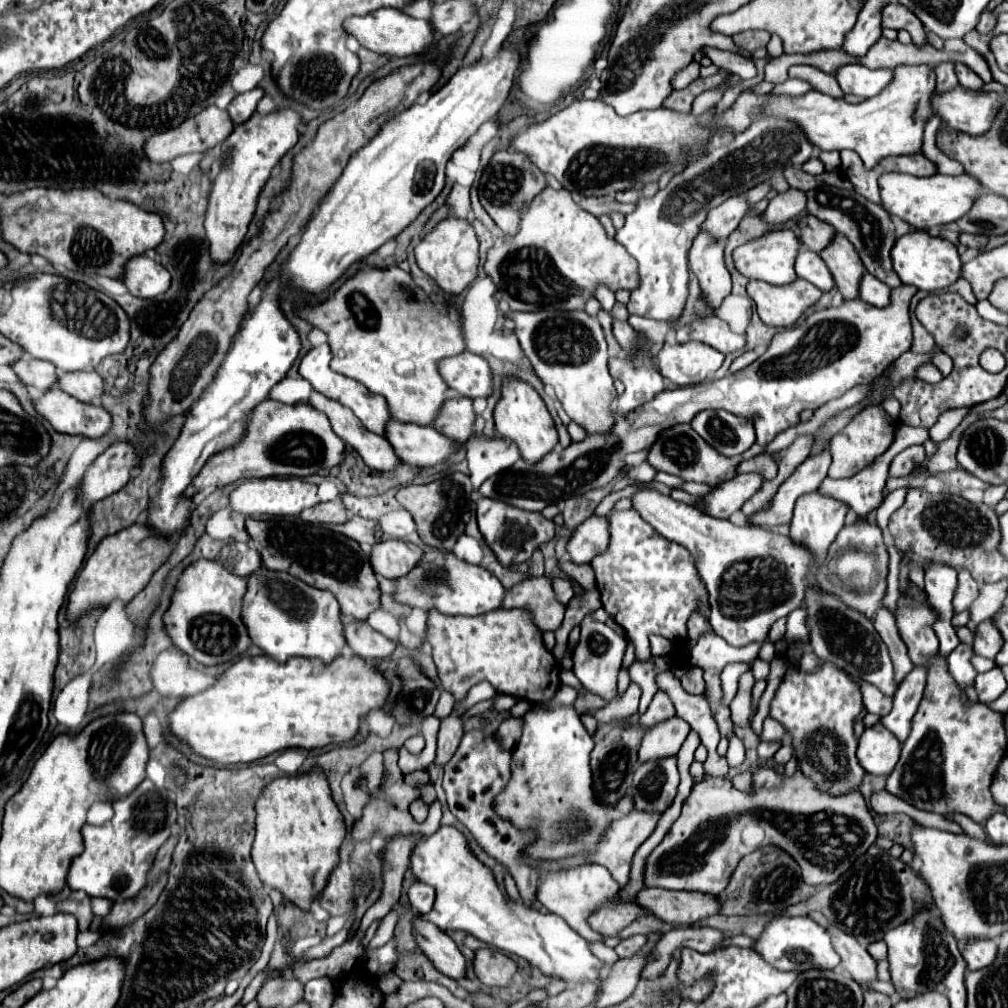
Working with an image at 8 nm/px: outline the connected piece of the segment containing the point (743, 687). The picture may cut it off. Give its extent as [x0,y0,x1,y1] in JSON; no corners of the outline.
[731,671,755,727]

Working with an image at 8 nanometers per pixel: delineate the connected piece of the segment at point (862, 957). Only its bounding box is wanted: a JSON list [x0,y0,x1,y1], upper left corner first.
[829,927,877,991]

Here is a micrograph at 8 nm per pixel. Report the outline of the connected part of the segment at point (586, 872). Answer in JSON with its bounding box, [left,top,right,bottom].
[537,863,619,943]

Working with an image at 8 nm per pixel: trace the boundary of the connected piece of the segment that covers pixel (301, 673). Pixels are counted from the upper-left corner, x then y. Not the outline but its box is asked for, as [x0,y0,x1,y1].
[169,657,389,763]

